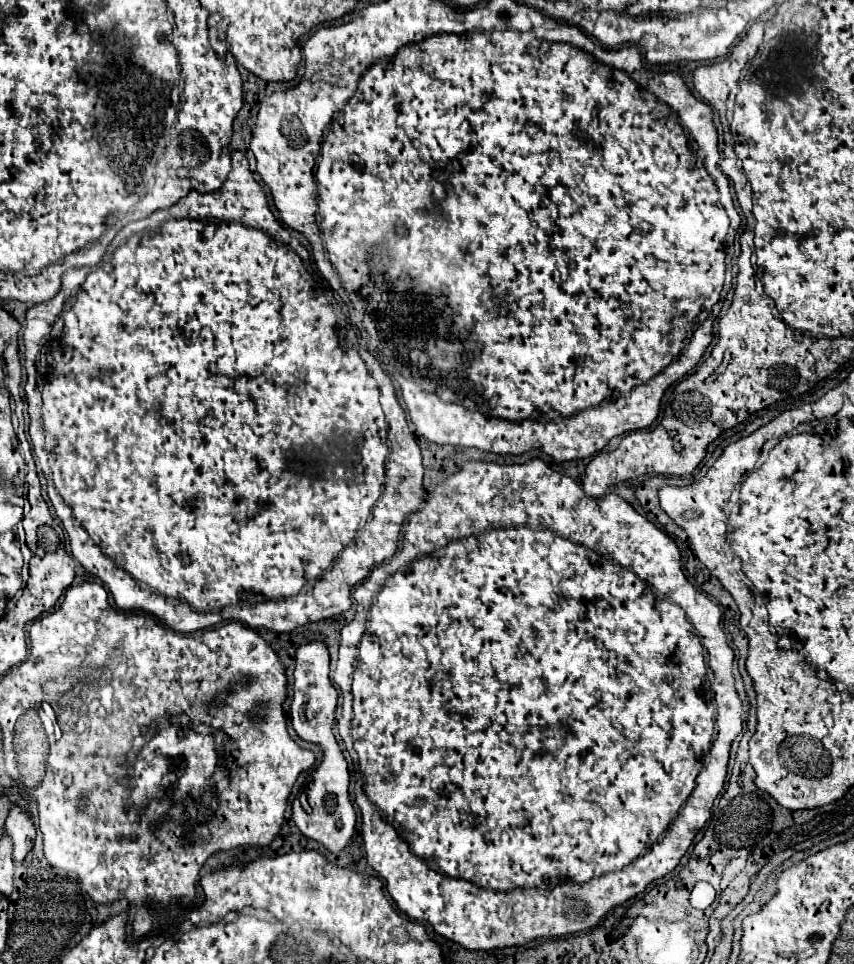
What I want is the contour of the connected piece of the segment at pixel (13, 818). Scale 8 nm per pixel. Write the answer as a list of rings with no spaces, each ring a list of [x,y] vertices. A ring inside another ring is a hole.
[[[13,808],[7,822],[5,822],[5,830],[13,842],[13,860],[17,866],[21,866],[27,852],[35,844],[35,828],[23,810]]]

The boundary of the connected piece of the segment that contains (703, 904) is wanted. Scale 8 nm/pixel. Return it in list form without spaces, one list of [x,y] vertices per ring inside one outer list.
[[[697,882],[695,884],[695,888],[691,890],[691,906],[693,908],[699,908],[699,910],[705,910],[705,908],[709,908],[711,904],[713,904],[713,900],[715,900],[715,890],[713,890],[713,886],[711,884],[707,884],[707,882]]]

